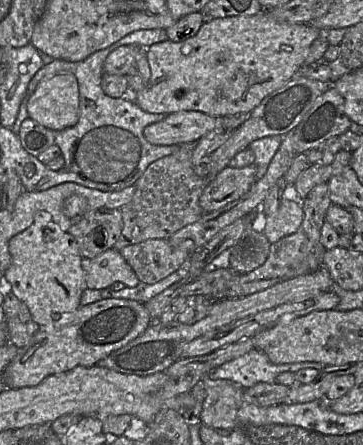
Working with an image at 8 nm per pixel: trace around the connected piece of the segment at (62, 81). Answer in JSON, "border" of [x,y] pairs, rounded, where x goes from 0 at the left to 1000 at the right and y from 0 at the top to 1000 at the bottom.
{"border":[[[163,162],[107,184],[74,227],[77,263],[163,297],[218,267],[218,198],[204,166]]]}

